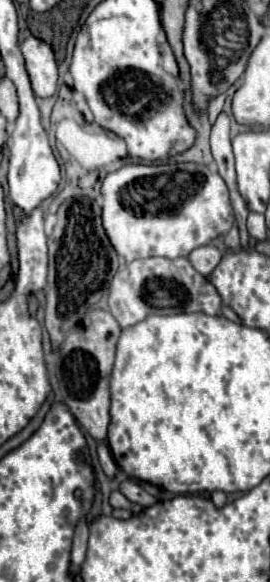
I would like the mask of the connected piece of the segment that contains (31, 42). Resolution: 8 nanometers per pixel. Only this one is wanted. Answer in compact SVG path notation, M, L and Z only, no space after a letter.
M28 36L20 44L20 48L26 60L26 70L34 94L38 98L50 98L56 92L56 84L58 84L58 66L52 48L34 36Z

